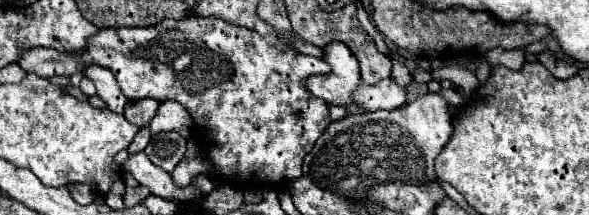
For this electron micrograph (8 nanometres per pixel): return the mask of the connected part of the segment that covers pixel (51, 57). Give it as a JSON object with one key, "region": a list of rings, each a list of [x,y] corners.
{"region":[[[190,17],[182,21],[164,19],[154,27],[120,27],[120,29],[100,29],[90,41],[84,53],[80,55],[62,55],[54,49],[34,47],[24,51],[16,65],[26,73],[36,73],[40,77],[54,75],[74,75],[82,73],[84,65],[102,65],[110,67],[122,93],[130,101],[138,99],[156,99],[168,101],[174,99],[182,103],[194,123],[196,137],[214,161],[214,167],[222,177],[242,189],[242,191],[260,191],[264,187],[280,187],[302,175],[302,159],[314,147],[314,141],[322,135],[322,129],[330,125],[328,105],[322,99],[310,95],[304,87],[306,77],[318,73],[330,73],[330,65],[318,57],[296,53],[290,47],[276,47],[270,41],[252,29],[230,25],[218,17]]]}

